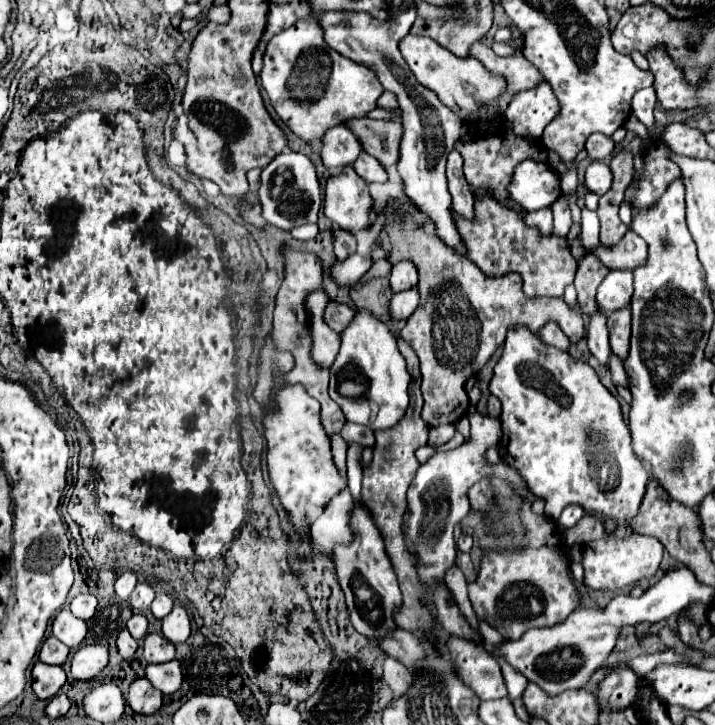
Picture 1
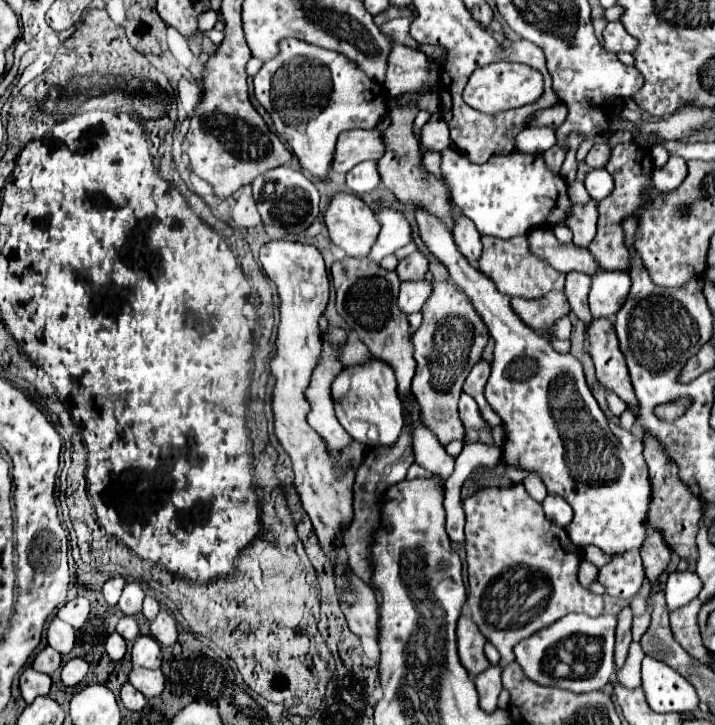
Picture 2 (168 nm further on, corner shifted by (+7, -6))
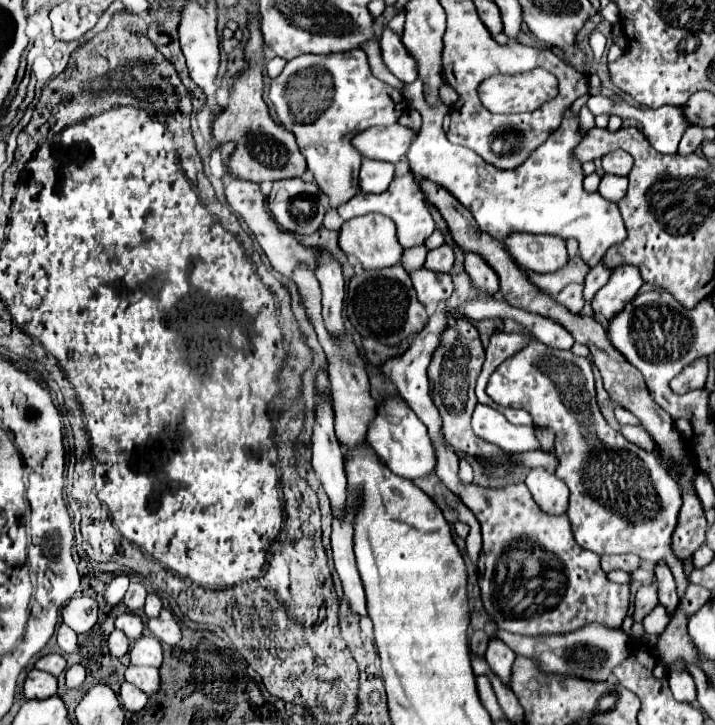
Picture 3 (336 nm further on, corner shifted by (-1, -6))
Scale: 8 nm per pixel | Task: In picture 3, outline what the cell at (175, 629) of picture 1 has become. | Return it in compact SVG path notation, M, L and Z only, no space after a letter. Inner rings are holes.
M163 608L157 618L149 620L149 630L155 638L159 638L159 642L167 646L177 646L181 640L181 628L167 608Z

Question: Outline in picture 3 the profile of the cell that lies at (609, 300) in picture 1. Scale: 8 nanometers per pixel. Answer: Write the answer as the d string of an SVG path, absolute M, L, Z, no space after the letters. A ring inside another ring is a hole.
M619 266L611 272L609 282L595 294L591 306L593 312L605 320L611 320L635 294L639 292L643 280L635 266Z

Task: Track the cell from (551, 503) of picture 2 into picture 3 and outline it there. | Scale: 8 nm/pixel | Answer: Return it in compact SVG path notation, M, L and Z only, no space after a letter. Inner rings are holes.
M531 468L525 478L525 484L529 486L539 508L543 508L547 514L567 512L569 490L565 482L561 482L553 472L545 468Z

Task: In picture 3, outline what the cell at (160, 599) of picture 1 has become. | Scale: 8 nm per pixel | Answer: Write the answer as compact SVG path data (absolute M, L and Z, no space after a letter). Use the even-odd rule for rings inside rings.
M149 594L147 602L145 602L145 614L147 614L147 618L155 618L161 608L163 608L161 598L157 594Z

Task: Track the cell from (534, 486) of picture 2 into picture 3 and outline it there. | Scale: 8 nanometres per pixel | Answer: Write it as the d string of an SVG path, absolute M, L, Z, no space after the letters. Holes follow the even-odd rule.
M536 428L535 435L541 445L541 450L545 453L552 452L555 439L553 430L550 428Z

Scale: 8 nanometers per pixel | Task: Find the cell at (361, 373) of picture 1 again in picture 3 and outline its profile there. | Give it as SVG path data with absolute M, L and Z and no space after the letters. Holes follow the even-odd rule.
M399 394L387 396L377 404L377 416L371 420L371 426L367 428L367 442L375 450L375 454L389 466L389 470L397 476L403 476L407 480L421 478L429 474L435 466L435 450L429 440L425 424L413 414L413 410L407 406L407 402L401 400Z

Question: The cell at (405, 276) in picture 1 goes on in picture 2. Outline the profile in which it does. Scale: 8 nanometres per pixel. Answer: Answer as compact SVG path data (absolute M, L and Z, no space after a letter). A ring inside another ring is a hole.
M413 252L411 256L403 258L397 266L399 278L405 280L423 280L429 270L429 260L421 252Z

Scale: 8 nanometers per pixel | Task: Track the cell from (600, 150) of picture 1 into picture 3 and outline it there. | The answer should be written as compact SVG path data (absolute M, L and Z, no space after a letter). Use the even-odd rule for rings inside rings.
M613 150L601 158L601 166L607 174L627 176L633 166L633 158L631 158L631 154L627 154L623 150Z

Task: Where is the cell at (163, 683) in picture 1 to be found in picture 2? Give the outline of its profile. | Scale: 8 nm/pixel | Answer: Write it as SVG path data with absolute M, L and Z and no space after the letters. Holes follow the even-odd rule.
M133 668L129 672L129 682L145 696L153 698L159 696L165 688L165 676L161 670L147 670L147 668Z

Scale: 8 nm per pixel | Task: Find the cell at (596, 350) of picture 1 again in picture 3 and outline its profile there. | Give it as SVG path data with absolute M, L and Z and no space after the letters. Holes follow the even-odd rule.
M597 264L595 268L589 270L589 274L587 274L587 278L585 278L585 284L583 284L583 286L585 286L585 288L583 288L583 298L585 298L585 302L591 302L593 296L597 294L597 290L607 284L609 274L611 274L611 270L605 268L603 264Z

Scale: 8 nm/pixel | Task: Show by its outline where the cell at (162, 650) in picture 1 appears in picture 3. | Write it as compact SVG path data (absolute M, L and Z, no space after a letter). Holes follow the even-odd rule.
M141 636L139 640L135 640L131 652L131 662L135 662L137 666L161 666L163 654L161 654L161 642L153 636Z

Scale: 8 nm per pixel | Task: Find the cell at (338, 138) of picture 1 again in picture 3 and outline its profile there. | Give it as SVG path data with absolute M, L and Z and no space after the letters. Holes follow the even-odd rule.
M401 124L387 128L367 128L353 138L353 146L363 158L385 160L397 164L409 150L413 142L413 132Z

